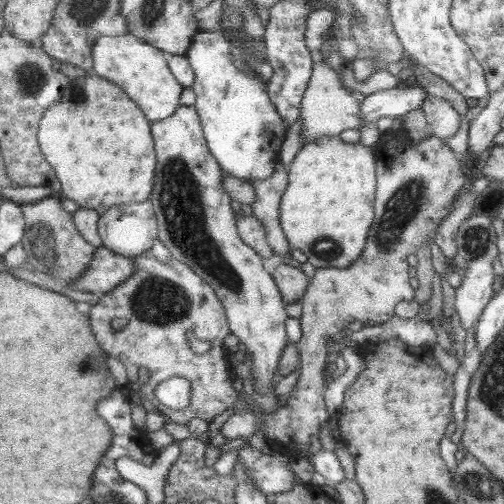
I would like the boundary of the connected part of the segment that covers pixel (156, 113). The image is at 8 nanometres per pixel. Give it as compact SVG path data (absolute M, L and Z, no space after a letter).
M133 34L122 36L99 36L91 48L92 74L97 74L117 84L143 110L150 122L172 116L180 106L183 86L170 72L165 54L154 45L148 44Z

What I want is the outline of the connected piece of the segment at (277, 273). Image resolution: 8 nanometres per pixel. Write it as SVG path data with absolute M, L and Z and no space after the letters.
M282 263L276 266L272 276L284 306L302 303L310 279L301 269Z

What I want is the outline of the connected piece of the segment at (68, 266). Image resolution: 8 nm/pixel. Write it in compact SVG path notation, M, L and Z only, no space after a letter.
M51 195L35 202L19 204L24 220L24 236L21 240L28 264L36 271L36 274L47 275L54 281L72 283L86 271L95 252L95 246L86 242L78 232L73 221L73 215L67 212L61 203L60 195Z

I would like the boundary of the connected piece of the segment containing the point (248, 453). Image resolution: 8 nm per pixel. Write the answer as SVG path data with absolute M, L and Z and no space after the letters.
M247 445L239 448L237 463L243 466L259 491L270 495L288 492L294 486L295 478L288 465L291 459L282 453L264 454Z

